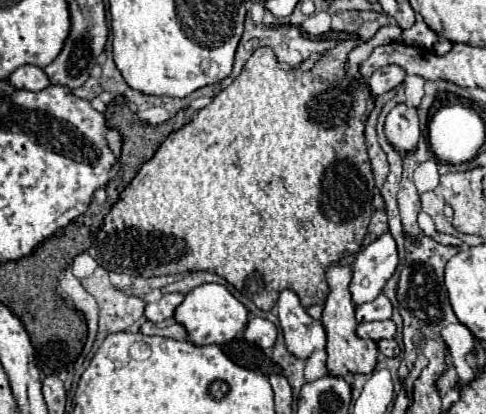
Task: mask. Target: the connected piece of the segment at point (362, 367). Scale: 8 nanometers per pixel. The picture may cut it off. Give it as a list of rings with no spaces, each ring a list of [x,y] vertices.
[[[329,265],[327,267],[327,283],[329,283],[329,297],[323,307],[321,323],[327,331],[327,369],[329,375],[343,377],[347,373],[371,373],[377,365],[377,343],[373,339],[357,337],[357,319],[353,299],[349,295],[349,279],[353,277],[353,269],[347,265]]]

